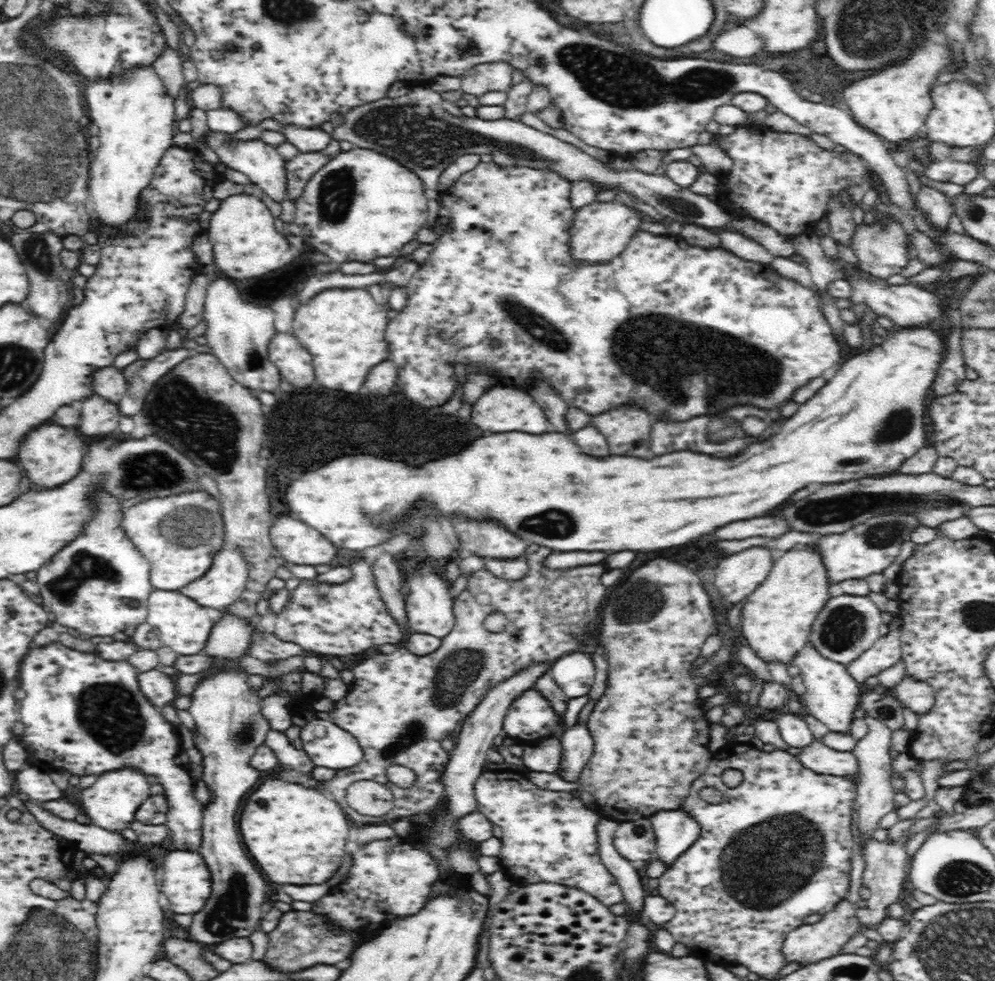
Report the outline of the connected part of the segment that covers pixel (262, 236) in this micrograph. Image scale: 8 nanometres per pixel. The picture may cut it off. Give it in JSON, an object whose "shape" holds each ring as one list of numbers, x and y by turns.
{"shape":[[239,193,221,200,206,232,214,246,219,270,230,279,248,282,249,278,263,276,292,262,295,257,290,252,290,243,276,231,274,218,268,206,252,194]]}

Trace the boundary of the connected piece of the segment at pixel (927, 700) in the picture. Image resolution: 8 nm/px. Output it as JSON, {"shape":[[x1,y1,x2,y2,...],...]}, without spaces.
{"shape":[[907,678,904,679,895,690,895,699,914,716,924,716,933,713,936,706,935,694,931,686,914,684]]}

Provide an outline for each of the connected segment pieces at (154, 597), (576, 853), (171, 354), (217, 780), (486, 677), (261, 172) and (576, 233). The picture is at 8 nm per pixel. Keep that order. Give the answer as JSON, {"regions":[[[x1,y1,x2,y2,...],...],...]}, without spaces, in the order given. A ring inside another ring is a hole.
{"regions":[[[154,589,148,595,146,623,158,634,162,646,168,646,178,657,192,657,204,652,218,620,220,613,195,605,181,591]],[[510,769,505,773,495,773,492,770,482,773,476,780,474,792,478,802,478,812,488,820,500,826,502,840,500,858,503,871,515,880,528,882,554,882,564,886,572,886,589,893,601,900,606,906,623,902,623,896,614,876,601,861,598,842,596,842,596,822,598,816,586,810,580,799,575,798,572,792,552,791,539,788,530,779,523,775,514,774]],[[176,347,173,350,166,349,158,356,140,357,126,366,119,367,127,384,127,396,120,406,120,413,128,416,136,414,143,407,147,394,160,378,191,355,190,350]],[[220,664,226,671,218,672,199,684,193,692,195,699,189,710,197,725,195,748,202,751,205,758,202,778,213,796,206,808,203,807,198,851,213,874,214,892,190,926,192,940,202,944,222,944,230,938,250,937,259,926,262,904,266,902,266,880,254,868,240,844,236,814,250,792,248,788,254,788,260,780,260,772,248,767,248,762,265,742,271,728,260,715,261,699,245,682,248,674,234,671,236,665]],[[530,542,525,552,530,572,525,579,519,581,501,582,486,568,473,572,465,590,454,598,455,625,444,638,441,638,440,646,432,654,416,656,411,650,399,648,392,654,374,654,352,667,355,680,347,697,334,704,333,722,358,740,363,750,363,757,356,766,337,771,336,778,323,782,323,786,320,787,342,806,342,810,346,810,345,814,348,814,349,818,368,825,392,823,396,819,408,818,414,814,443,813,448,806,445,770,448,769,450,756,440,746,440,742,458,728,458,724,480,704,485,693,502,679,508,678,512,672,528,666,530,662,555,662,563,656,574,653,580,646,574,636,568,636,568,632,582,634,582,630,599,617,598,610,608,594,608,590,602,585,602,574,606,574,606,570,609,569,602,563,587,563,584,566,566,568,552,567,549,566,548,558,554,553,557,551,548,546],[564,574,582,578,584,586,588,588,588,614,586,614,588,620,576,626,560,626,558,634,554,630,554,636,558,638,518,636,516,632,522,628,526,628,526,632,532,632,534,628,534,632,538,632,540,636,548,632,548,628,544,626,532,626,526,622,526,620,530,622,536,620,538,606,534,604,534,592,538,594,542,590,538,584,532,582,534,580,544,582,544,578,554,580],[494,612,500,612,508,620,504,632,486,630,484,620],[382,664,384,668,380,670],[432,702,436,702,436,706,432,706],[391,764,400,764,413,770,417,774,418,783,408,790,388,783,385,770],[361,780,386,785,394,797,394,811,380,818,357,813,348,804,346,793,353,782]],[[218,133,211,134,209,146,212,148,212,153,217,153,216,160,224,162,232,170,238,170,245,174,250,179,250,183,256,184,274,202,282,204,284,200,290,199,287,162,276,151,276,147,262,143,260,138,253,141,235,141,228,135,222,136]],[[613,200,596,201,577,209,577,218,573,224,573,250,576,257,590,262,604,262,618,256,636,238,642,220,646,219,646,213]]]}

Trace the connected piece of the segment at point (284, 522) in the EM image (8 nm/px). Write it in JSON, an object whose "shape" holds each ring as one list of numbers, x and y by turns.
{"shape":[[280,515,272,528,271,538,278,552,290,564,333,566,344,560,341,550,294,516]]}

